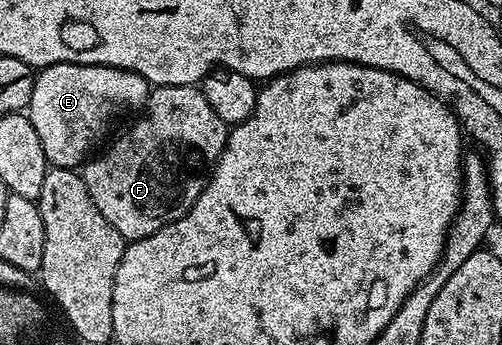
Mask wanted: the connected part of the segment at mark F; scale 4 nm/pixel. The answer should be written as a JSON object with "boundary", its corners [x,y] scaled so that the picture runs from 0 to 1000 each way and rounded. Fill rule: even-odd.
{"boundary":[[[392,246],[311,249],[273,345],[211,443],[195,441],[183,461],[171,464],[159,493],[189,600],[197,600],[205,635],[213,635],[213,646],[221,646],[221,658],[229,658],[229,670],[237,670],[251,701],[309,681],[309,670],[365,635],[365,623],[380,612],[388,577],[396,577],[416,528],[416,507],[436,449],[448,435],[458,380],[458,365],[448,362],[436,333],[428,333],[426,313],[412,299]]]}

